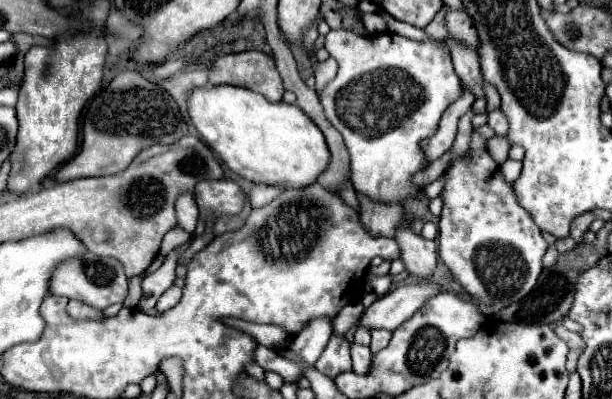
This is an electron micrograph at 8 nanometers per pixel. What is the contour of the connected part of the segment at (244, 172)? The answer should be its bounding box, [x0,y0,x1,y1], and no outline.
[188,87,330,187]

